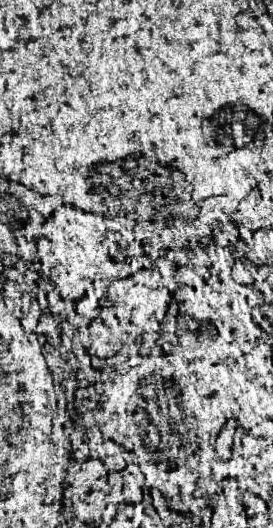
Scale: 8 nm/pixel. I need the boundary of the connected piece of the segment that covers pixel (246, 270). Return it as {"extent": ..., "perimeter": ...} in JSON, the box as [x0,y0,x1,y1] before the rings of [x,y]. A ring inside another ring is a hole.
{"extent":[233,258,257,286],"perimeter":[[[239,258],[233,266],[233,278],[243,284],[243,286],[251,286],[257,278],[257,266],[253,266],[249,260]]]}

